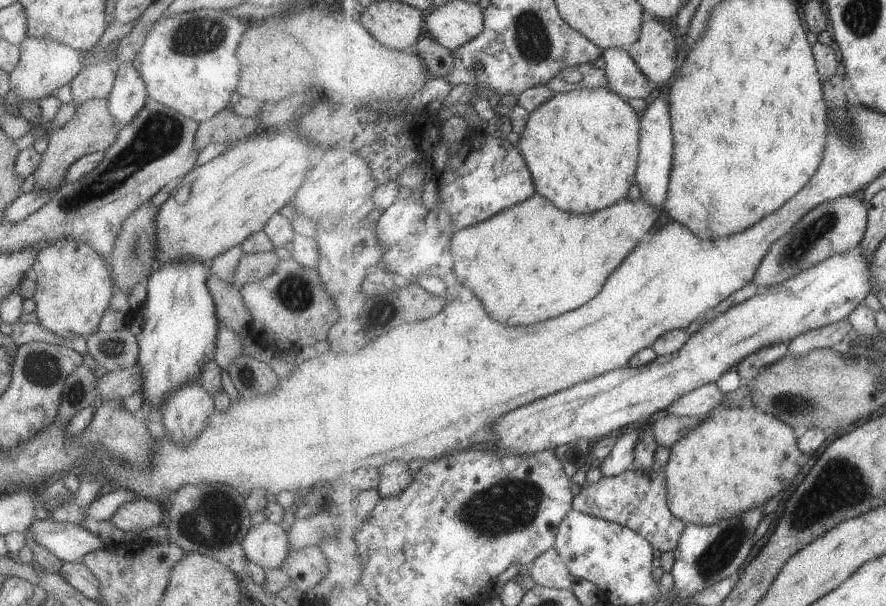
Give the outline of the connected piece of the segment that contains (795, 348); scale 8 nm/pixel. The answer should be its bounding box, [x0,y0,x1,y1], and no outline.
[789,318,853,357]

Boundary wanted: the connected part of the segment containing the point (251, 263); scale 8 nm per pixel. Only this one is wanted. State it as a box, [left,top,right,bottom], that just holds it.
[233,252,279,288]

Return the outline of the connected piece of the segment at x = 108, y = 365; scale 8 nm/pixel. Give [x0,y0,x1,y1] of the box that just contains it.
[85,327,138,372]

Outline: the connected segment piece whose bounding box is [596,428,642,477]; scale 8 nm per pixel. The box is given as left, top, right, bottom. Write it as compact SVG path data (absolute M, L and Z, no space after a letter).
M627 429L619 436L613 451L602 462L597 462L604 477L615 477L633 468L634 455L638 439L641 437L641 429Z

